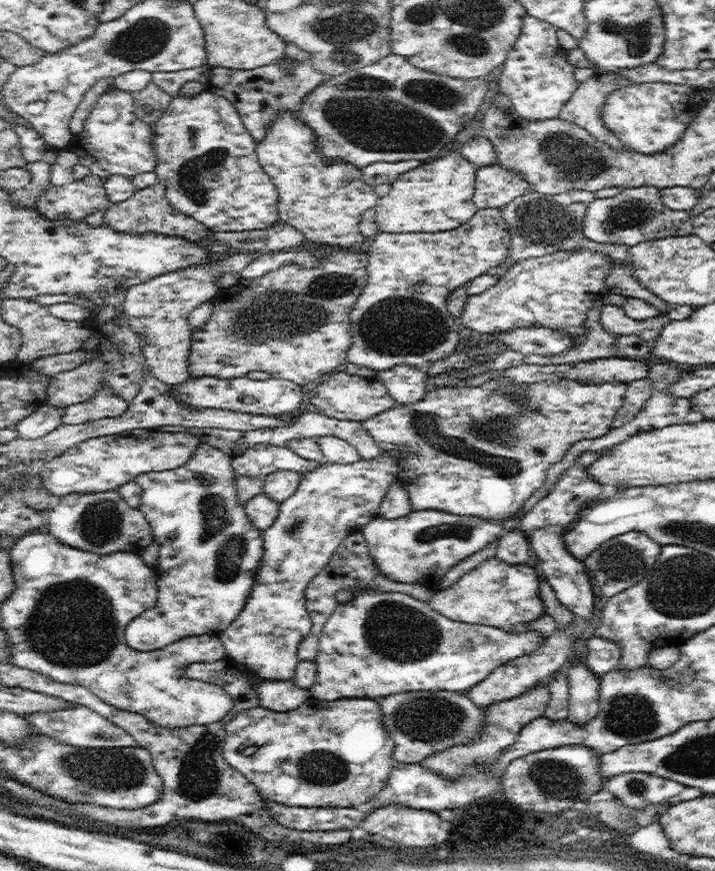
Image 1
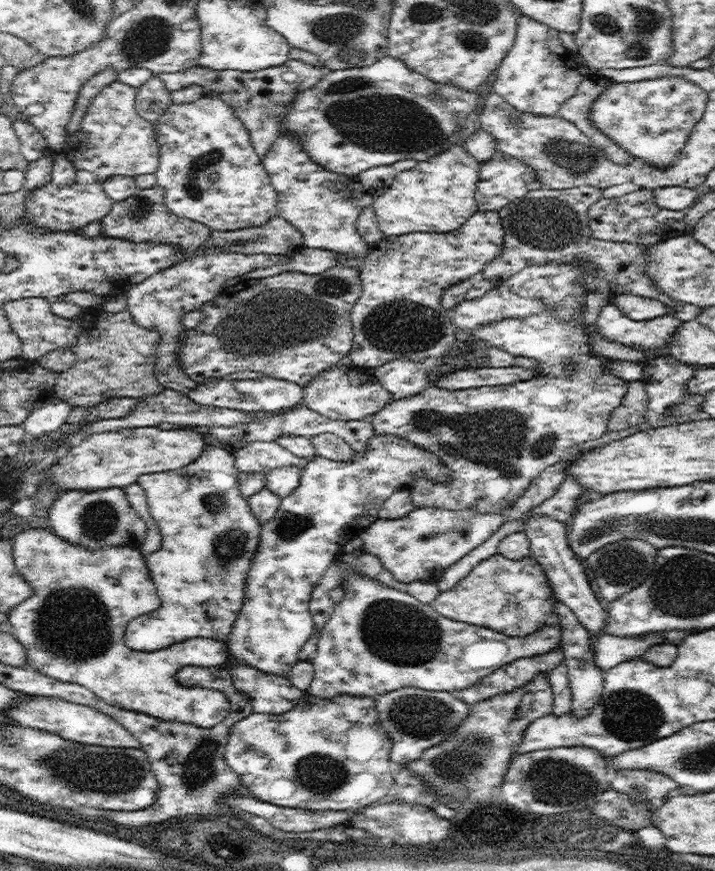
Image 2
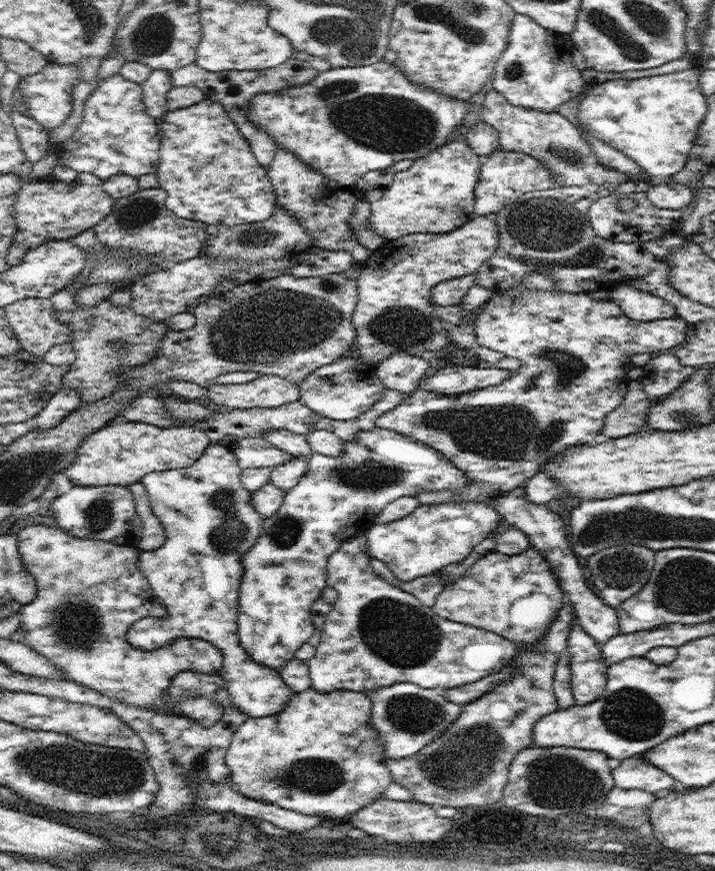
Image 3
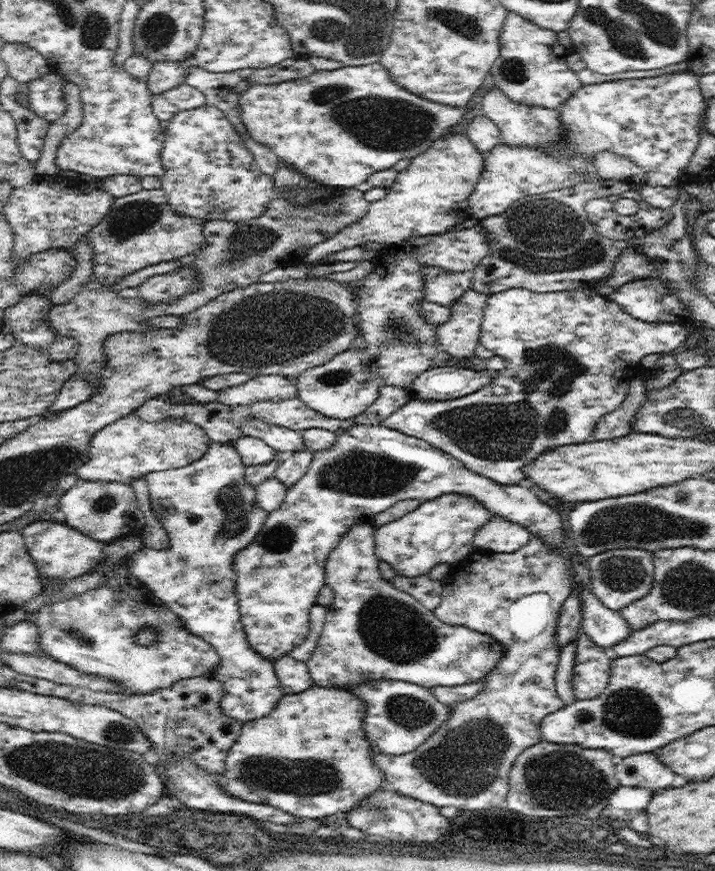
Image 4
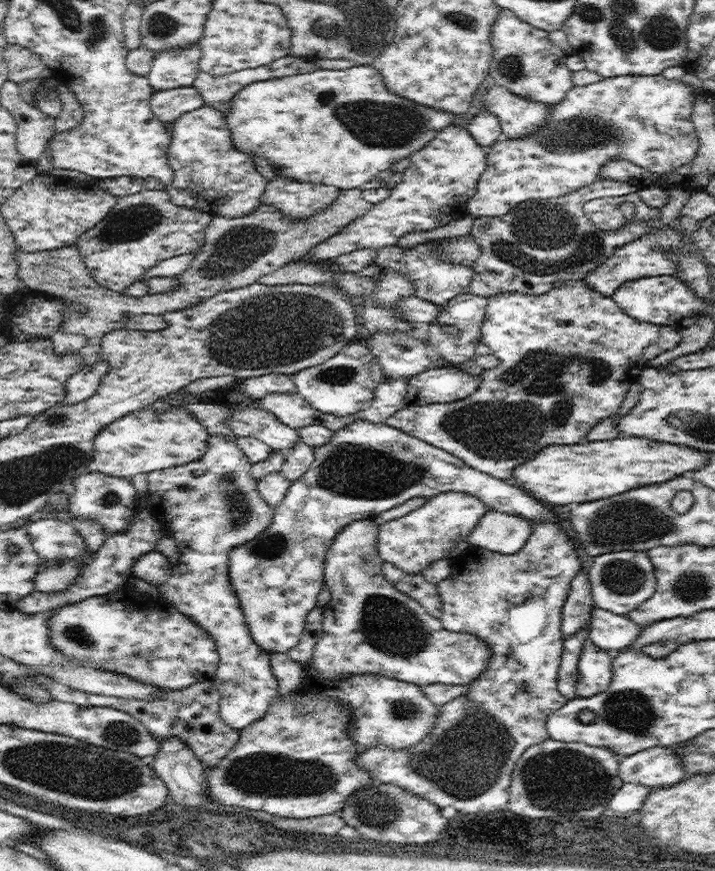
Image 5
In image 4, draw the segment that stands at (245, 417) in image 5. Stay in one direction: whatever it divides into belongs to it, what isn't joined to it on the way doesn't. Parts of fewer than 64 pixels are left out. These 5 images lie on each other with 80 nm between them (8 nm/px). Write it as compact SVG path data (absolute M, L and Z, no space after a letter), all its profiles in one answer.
M250 417L241 424L244 436L259 438L278 450L282 456L301 451L305 446L302 431L267 423L265 420Z

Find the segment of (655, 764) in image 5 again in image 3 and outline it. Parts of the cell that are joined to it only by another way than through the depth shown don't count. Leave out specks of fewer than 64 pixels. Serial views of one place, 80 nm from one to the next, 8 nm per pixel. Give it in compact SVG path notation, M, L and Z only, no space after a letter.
M642 757L622 759L612 776L615 786L623 789L647 790L658 796L673 790L674 779Z

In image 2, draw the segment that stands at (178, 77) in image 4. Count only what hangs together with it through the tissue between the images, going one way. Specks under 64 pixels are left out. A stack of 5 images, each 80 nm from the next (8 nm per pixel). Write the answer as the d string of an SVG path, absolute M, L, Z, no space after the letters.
M154 75L137 88L135 101L136 112L151 123L155 123L173 103L171 92L166 88L164 81Z

